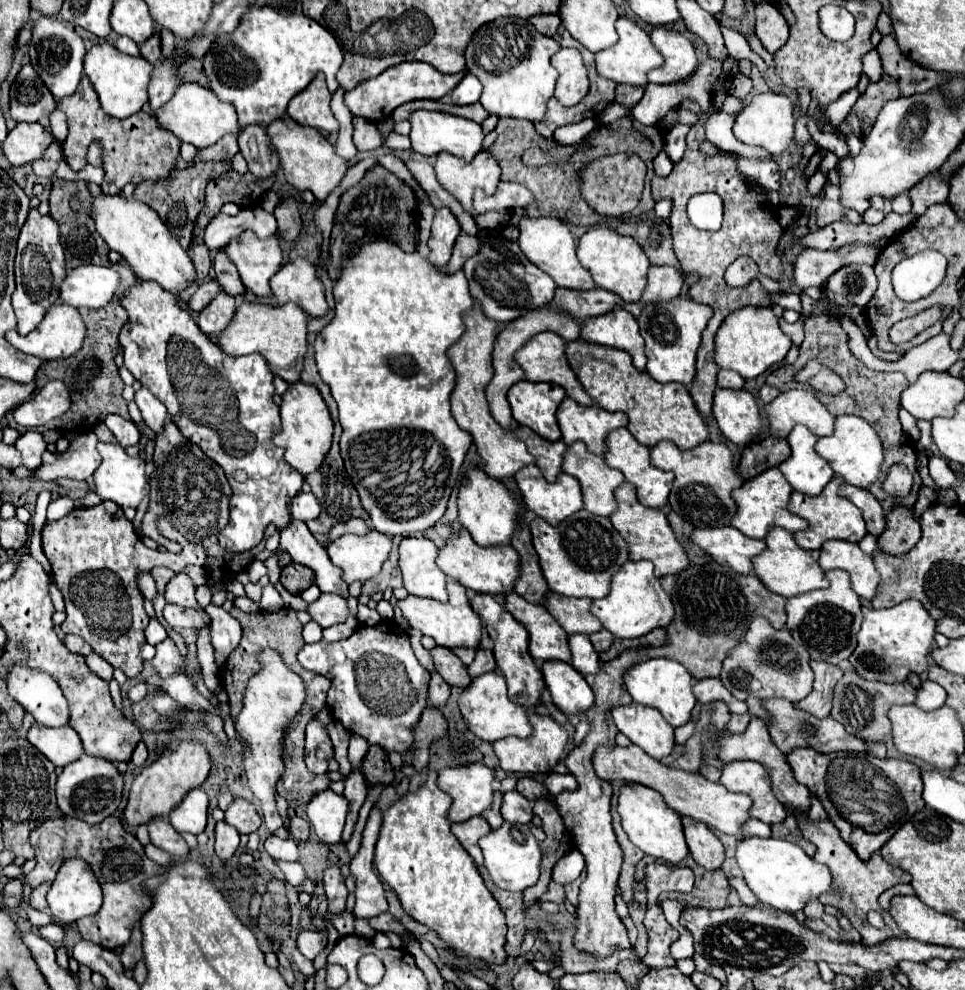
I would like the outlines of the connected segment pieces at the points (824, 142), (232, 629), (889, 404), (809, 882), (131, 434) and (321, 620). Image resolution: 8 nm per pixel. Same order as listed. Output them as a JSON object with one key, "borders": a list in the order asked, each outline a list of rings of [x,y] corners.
{"borders":[[[[800,104],[794,109],[795,119],[804,119],[806,121],[807,129],[812,137],[812,139],[823,149],[828,152],[834,152],[838,158],[844,158],[848,155],[849,149],[844,139],[839,139],[836,135],[822,135],[814,120],[810,118],[808,113],[803,114],[801,112]]],[[[209,603],[205,611],[211,617],[211,643],[215,647],[215,663],[223,665],[223,661],[241,641],[241,625],[225,609],[213,603]]],[[[813,315],[805,321],[805,341],[801,343],[801,353],[799,359],[793,365],[783,365],[777,371],[773,371],[767,377],[769,385],[779,387],[781,391],[789,391],[789,389],[799,389],[805,387],[803,383],[797,381],[797,373],[803,369],[803,365],[807,361],[819,361],[823,365],[827,365],[829,369],[833,369],[843,381],[845,381],[845,391],[837,393],[837,395],[823,395],[817,391],[819,401],[823,401],[827,405],[827,409],[839,417],[839,415],[857,415],[861,419],[865,419],[881,437],[883,441],[883,449],[885,449],[885,467],[889,467],[891,463],[903,463],[911,473],[913,473],[913,489],[911,493],[905,497],[905,505],[913,507],[915,499],[917,499],[917,491],[921,485],[921,477],[917,473],[917,451],[911,443],[909,437],[905,437],[897,411],[899,411],[899,395],[901,391],[907,387],[907,381],[901,373],[877,373],[867,369],[849,349],[849,335],[845,333],[845,329],[841,327],[839,319],[835,317],[827,317],[827,315]]],[[[749,837],[737,843],[737,863],[743,871],[743,877],[757,897],[759,903],[771,905],[785,913],[801,911],[811,899],[831,891],[831,871],[827,865],[817,863],[809,857],[799,845],[785,841],[785,839],[763,839],[763,837]]],[[[107,415],[105,419],[103,419],[103,423],[109,427],[109,431],[117,437],[117,441],[119,441],[119,445],[121,447],[129,447],[129,445],[135,445],[135,443],[139,443],[139,439],[141,439],[141,433],[139,433],[139,429],[137,429],[137,425],[133,423],[133,421],[127,421],[127,419],[123,419],[123,417],[119,417],[119,415]]],[[[321,595],[315,603],[307,605],[307,611],[313,621],[317,621],[321,627],[331,627],[335,623],[345,623],[349,617],[347,599],[339,595]]]]}

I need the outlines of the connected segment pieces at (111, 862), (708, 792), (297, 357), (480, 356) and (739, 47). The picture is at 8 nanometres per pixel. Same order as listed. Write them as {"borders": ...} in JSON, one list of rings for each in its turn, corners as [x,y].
{"borders":[[[[55,817],[47,819],[43,825],[31,831],[29,843],[35,851],[37,865],[27,875],[27,885],[35,889],[37,885],[55,879],[59,867],[73,857],[79,857],[87,861],[103,889],[103,905],[97,915],[91,915],[77,923],[79,933],[83,939],[89,939],[97,945],[103,945],[105,949],[117,949],[129,941],[133,925],[139,921],[141,913],[151,907],[149,897],[143,893],[141,885],[147,877],[163,873],[163,867],[153,863],[145,851],[143,845],[131,835],[123,823],[117,817],[107,817],[99,825],[89,825],[77,817]]],[[[635,745],[629,747],[611,747],[611,749],[597,749],[595,757],[593,757],[593,767],[595,773],[607,781],[615,781],[615,779],[625,779],[625,781],[635,781],[635,783],[643,783],[651,789],[657,789],[663,799],[667,801],[667,805],[677,811],[679,815],[687,815],[693,817],[695,821],[701,821],[721,833],[727,835],[735,835],[735,837],[745,837],[743,835],[743,825],[751,819],[749,817],[749,809],[753,805],[751,797],[747,795],[737,795],[727,791],[721,783],[713,783],[707,781],[701,773],[687,773],[687,771],[679,771],[679,769],[671,769],[667,765],[663,765],[661,761],[649,757],[645,751],[641,751]]],[[[241,301],[235,319],[227,327],[227,333],[221,333],[217,343],[229,355],[261,353],[275,375],[283,377],[287,383],[297,383],[301,381],[303,357],[307,353],[307,323],[309,315],[295,303],[263,305]]],[[[475,303],[475,309],[467,313],[467,329],[463,337],[449,349],[449,359],[457,371],[457,389],[451,393],[451,409],[457,425],[467,431],[473,437],[473,443],[477,445],[477,453],[485,461],[483,471],[501,481],[507,477],[515,477],[515,473],[527,465],[535,463],[535,457],[527,451],[523,441],[515,435],[515,427],[503,429],[493,417],[491,409],[485,397],[485,387],[493,379],[493,365],[491,365],[491,351],[493,351],[493,341],[495,341],[495,327],[491,319],[483,315],[479,305]]],[[[720,24],[725,46],[729,56],[736,60],[748,59],[753,62],[761,73],[767,70],[767,65],[759,55],[753,52],[743,35]]]]}

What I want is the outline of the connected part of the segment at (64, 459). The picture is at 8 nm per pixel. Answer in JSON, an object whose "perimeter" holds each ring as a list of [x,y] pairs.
{"perimeter":[[[93,431],[79,433],[77,439],[69,445],[69,449],[51,465],[41,465],[33,479],[37,481],[51,481],[59,477],[69,479],[87,479],[99,467],[99,451],[97,451],[97,437]]]}

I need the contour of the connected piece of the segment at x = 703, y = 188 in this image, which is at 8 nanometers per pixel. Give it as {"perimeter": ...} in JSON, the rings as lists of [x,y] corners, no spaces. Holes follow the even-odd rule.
{"perimeter":[[[695,123],[687,135],[687,151],[683,159],[673,167],[673,171],[667,177],[653,177],[651,179],[651,195],[655,201],[671,199],[671,215],[667,219],[667,225],[671,229],[673,237],[673,251],[679,263],[685,271],[697,271],[699,281],[689,287],[689,295],[695,303],[705,303],[713,309],[713,317],[709,319],[707,329],[703,331],[703,341],[697,353],[697,375],[695,383],[691,385],[691,397],[699,409],[699,413],[709,419],[711,407],[713,407],[713,393],[717,389],[717,363],[715,363],[715,335],[725,321],[727,315],[731,315],[737,309],[743,309],[747,305],[751,307],[771,307],[771,293],[753,279],[745,287],[729,287],[723,279],[725,269],[741,255],[749,255],[757,261],[759,271],[763,275],[769,275],[775,281],[781,281],[783,277],[783,261],[777,255],[777,241],[783,235],[783,229],[773,213],[773,209],[763,209],[757,201],[759,191],[749,185],[743,175],[737,169],[737,157],[735,155],[705,155],[701,151],[701,143],[705,141],[705,125]],[[697,193],[717,193],[723,199],[725,205],[725,217],[723,225],[717,233],[699,231],[691,225],[687,217],[687,201]]]}

